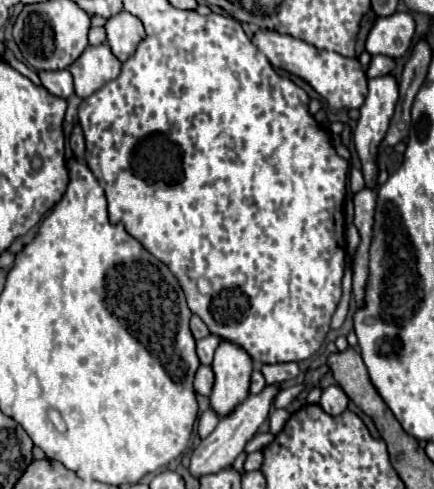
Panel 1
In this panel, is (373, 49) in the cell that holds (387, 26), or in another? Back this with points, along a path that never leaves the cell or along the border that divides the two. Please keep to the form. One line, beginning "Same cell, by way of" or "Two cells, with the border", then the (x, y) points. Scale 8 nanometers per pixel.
Same cell, by way of (375, 32)

